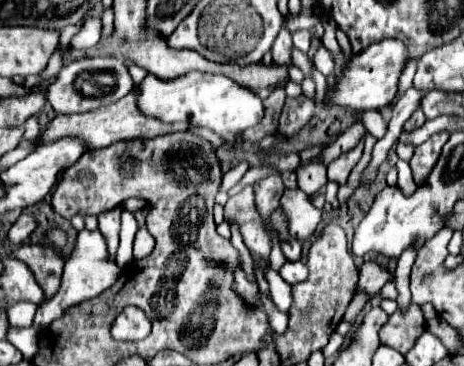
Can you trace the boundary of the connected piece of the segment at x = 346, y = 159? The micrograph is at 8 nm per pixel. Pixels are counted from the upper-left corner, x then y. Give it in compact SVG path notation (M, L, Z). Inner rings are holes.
M363 139L353 147L349 149L347 153L343 153L341 157L337 157L335 161L331 161L327 165L327 177L337 181L339 185L345 185L351 169L357 165L357 161L361 159L361 153L363 153Z

